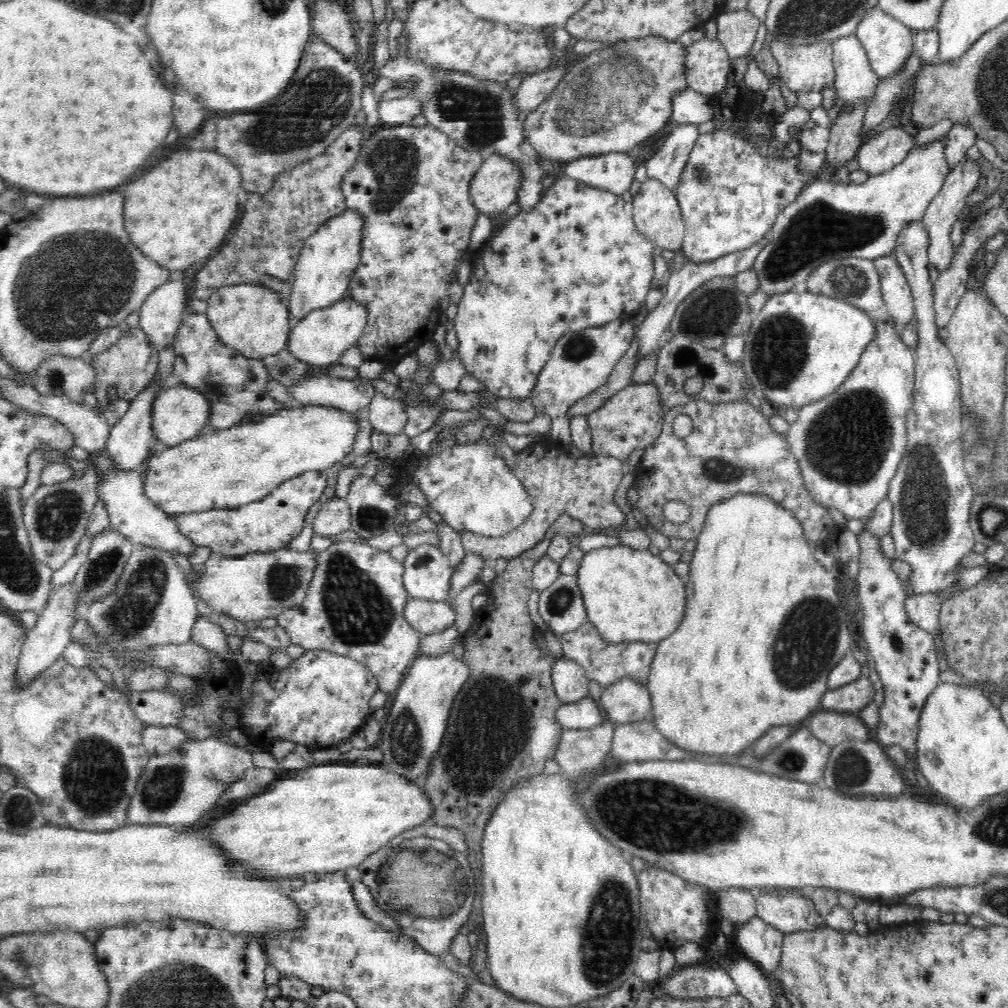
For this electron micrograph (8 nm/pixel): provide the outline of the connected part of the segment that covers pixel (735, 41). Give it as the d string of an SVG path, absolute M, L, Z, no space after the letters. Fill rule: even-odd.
M746 8L730 12L718 12L717 40L727 50L729 58L744 58L750 54L756 40L760 20Z

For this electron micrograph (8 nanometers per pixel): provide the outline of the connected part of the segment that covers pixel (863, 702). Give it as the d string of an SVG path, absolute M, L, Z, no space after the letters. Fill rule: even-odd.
M864 672L854 682L841 686L839 689L827 689L819 706L823 711L858 714L874 700L874 694L876 694L874 685Z

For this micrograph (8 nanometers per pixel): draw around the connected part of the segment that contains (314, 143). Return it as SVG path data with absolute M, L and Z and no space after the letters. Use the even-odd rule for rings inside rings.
M312 35L296 76L284 94L274 98L268 108L262 108L256 114L232 114L226 118L214 116L206 120L202 128L188 137L186 146L228 154L228 158L240 166L241 187L248 193L266 194L280 173L316 158L336 142L343 130L356 124L356 116L362 110L362 88L366 86L366 72L360 72L357 64L346 60L324 39Z

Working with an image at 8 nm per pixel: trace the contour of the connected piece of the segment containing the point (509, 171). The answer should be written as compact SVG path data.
M498 153L483 159L472 178L471 199L480 213L492 217L517 202L523 184L523 169L514 159Z

